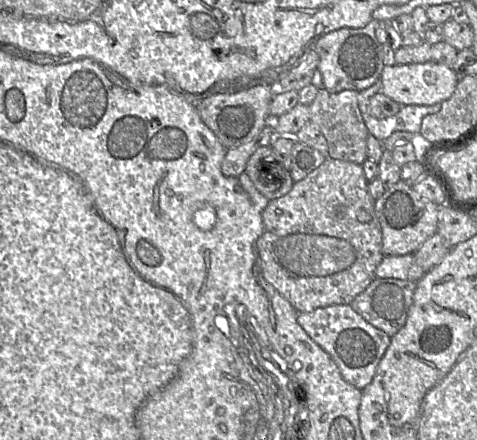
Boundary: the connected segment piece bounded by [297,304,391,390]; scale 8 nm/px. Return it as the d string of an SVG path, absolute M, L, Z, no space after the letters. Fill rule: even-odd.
M349 304L300 312L297 321L310 338L330 355L346 382L359 390L371 383L378 364L391 342L391 337L384 331L367 322Z

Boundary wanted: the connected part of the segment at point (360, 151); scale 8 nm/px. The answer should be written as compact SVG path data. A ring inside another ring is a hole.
M320 88L310 104L310 121L316 124L328 143L328 157L332 159L363 164L367 159L367 137L369 131L358 106L356 90L343 90L332 93Z

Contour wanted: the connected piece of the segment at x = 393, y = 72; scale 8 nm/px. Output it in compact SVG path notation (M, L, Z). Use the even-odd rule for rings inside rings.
M432 60L424 63L384 65L381 79L381 92L403 105L433 105L447 100L454 93L460 74L452 67Z

